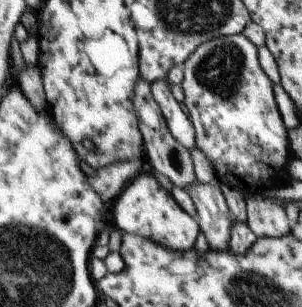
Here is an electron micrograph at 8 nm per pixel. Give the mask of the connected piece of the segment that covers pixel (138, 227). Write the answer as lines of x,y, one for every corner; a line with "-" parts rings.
139,172
124,186
113,204
115,224
122,233
139,235
178,251
186,251
195,246
200,231
198,222
177,204
169,191
159,185
154,174

